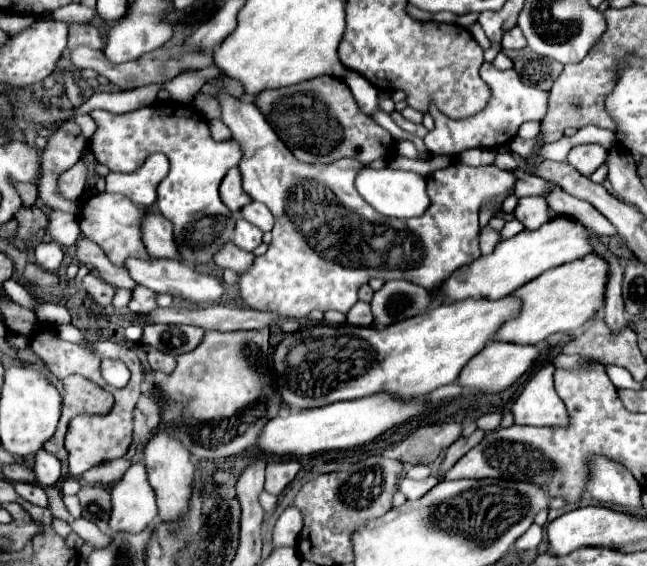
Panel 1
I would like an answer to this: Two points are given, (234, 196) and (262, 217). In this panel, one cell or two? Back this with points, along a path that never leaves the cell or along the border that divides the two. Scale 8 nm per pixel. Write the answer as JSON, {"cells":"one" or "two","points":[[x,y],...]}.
{"cells":"two","points":[[237,215],[240,213],[240,210],[244,209],[244,206],[247,206],[249,203],[252,203],[253,201]]}

